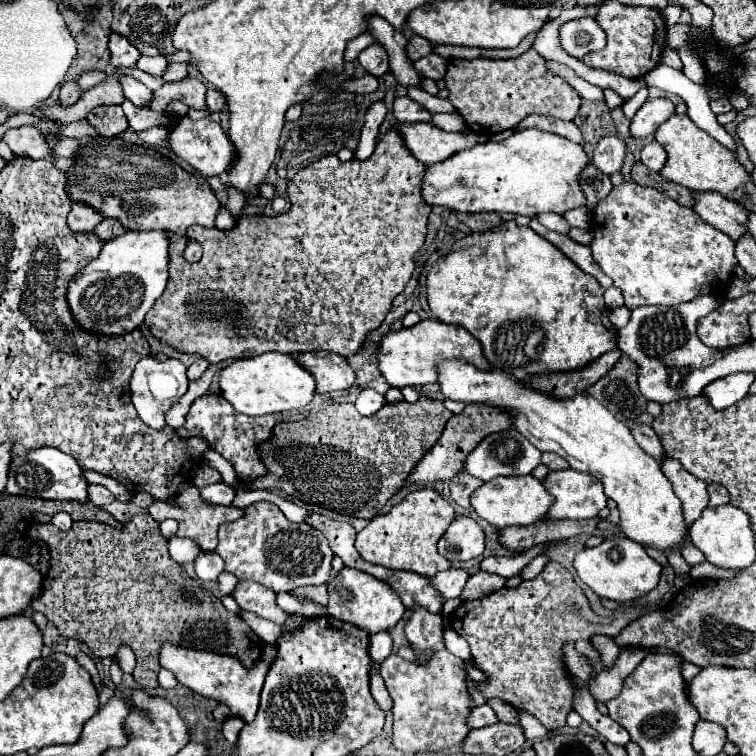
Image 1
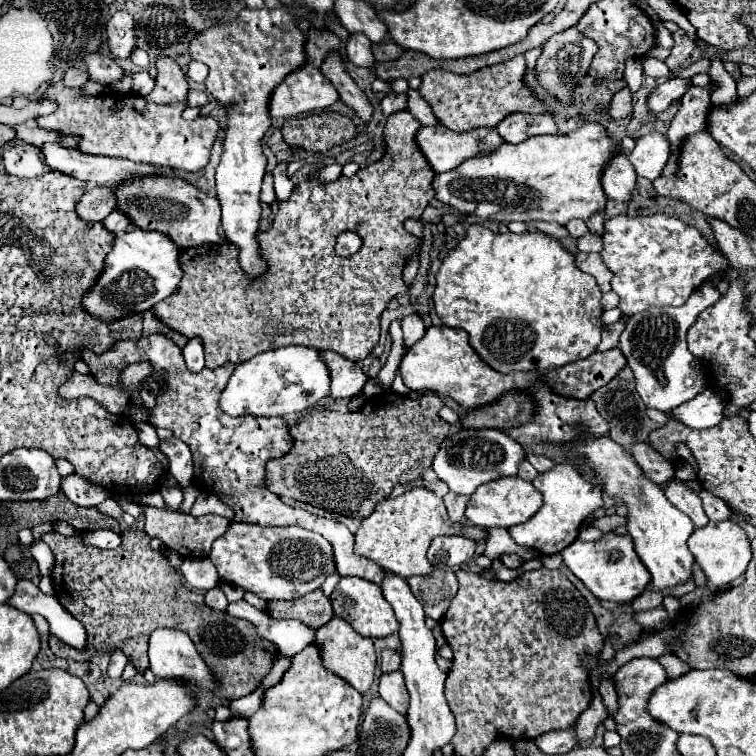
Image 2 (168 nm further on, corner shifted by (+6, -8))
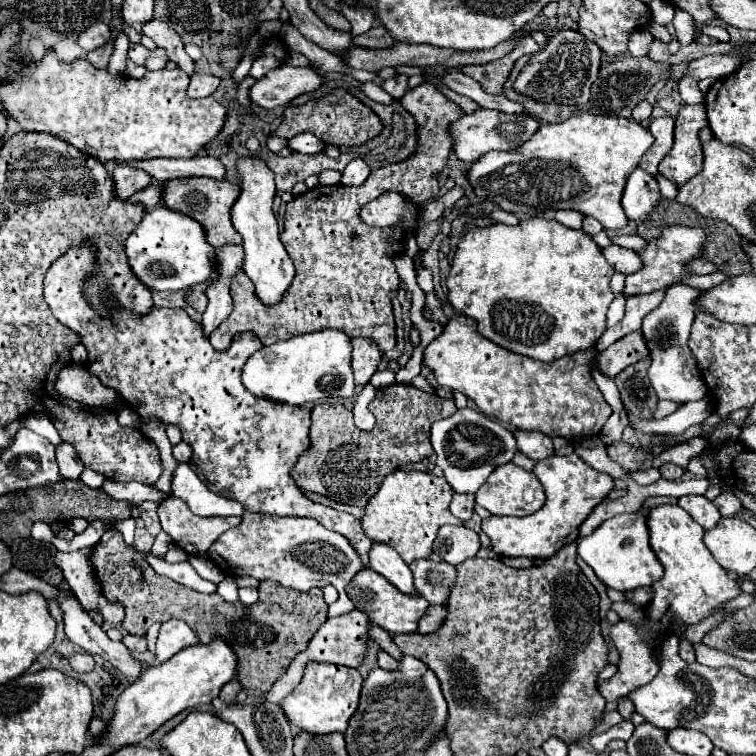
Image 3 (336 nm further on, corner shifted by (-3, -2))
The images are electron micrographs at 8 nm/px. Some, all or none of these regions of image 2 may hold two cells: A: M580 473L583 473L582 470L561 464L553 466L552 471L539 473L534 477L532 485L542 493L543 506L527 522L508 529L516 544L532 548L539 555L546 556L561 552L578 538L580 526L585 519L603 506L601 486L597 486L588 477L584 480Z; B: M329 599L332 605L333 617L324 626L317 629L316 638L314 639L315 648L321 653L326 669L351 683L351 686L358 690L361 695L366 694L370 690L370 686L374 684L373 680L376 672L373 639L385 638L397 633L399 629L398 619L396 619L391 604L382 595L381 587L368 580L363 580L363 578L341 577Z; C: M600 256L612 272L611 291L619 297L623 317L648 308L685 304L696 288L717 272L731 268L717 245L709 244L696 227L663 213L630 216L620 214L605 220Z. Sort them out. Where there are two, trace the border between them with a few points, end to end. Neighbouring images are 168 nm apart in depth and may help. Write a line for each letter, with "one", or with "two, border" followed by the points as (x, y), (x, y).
A: one
B: two, border (333, 617), (340, 617), (362, 636), (372, 639)
C: one

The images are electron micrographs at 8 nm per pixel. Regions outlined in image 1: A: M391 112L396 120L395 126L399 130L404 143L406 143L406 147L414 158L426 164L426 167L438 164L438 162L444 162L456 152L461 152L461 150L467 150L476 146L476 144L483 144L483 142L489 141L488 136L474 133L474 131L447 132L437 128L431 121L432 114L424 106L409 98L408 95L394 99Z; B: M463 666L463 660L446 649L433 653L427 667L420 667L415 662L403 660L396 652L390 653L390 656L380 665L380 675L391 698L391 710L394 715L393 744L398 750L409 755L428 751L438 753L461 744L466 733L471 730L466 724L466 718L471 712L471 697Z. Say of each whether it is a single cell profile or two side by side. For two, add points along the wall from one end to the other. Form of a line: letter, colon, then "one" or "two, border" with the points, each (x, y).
A: two, border (430, 121), (413, 122), (396, 122)
B: one

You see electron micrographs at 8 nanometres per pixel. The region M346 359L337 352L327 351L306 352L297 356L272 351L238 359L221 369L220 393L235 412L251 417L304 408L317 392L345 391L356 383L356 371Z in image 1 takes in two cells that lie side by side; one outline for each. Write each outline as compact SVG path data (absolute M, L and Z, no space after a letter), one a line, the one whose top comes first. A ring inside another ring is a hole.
M266 352L251 358L238 359L221 369L220 393L235 412L257 417L304 408L316 393L316 379L293 354Z
M306 352L296 357L316 379L316 393L345 391L356 383L356 371L350 367L347 358L337 352Z

